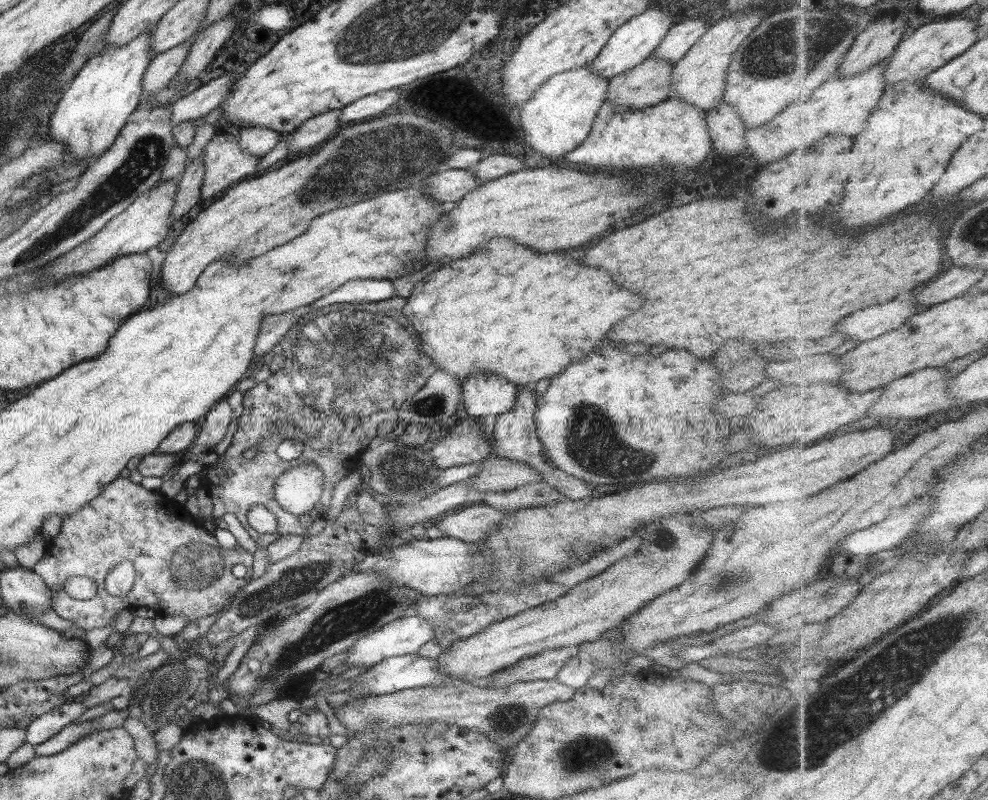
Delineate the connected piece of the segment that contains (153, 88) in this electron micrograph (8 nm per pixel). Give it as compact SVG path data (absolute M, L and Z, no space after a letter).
M183 41L153 56L143 73L141 101L146 101L151 95L157 94L168 83L168 80L177 74L186 60L189 47L189 41Z

